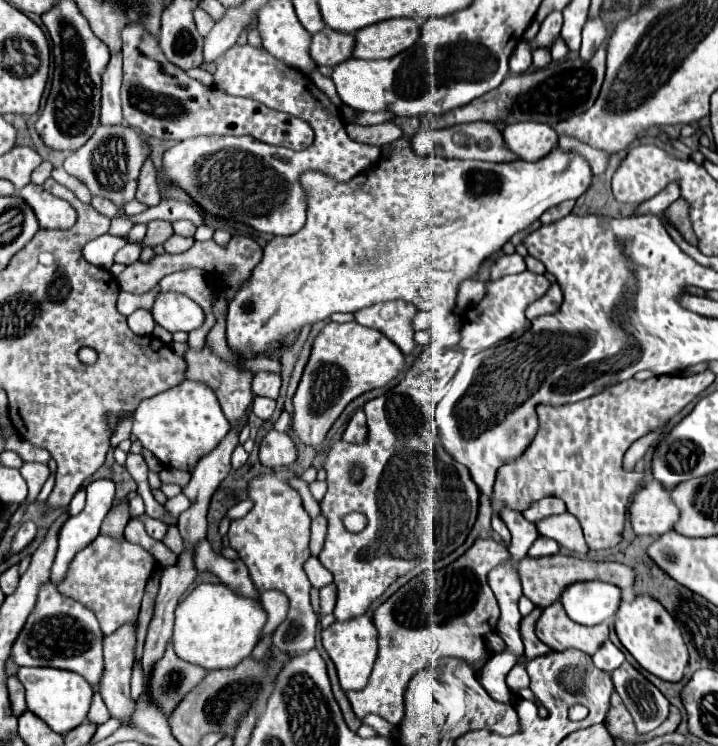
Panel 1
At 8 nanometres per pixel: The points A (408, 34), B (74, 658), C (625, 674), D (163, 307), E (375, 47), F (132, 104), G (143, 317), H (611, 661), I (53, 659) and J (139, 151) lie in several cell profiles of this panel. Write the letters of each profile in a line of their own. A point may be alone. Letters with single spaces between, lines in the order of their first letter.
A E
B I
C
D
F
G
H
J

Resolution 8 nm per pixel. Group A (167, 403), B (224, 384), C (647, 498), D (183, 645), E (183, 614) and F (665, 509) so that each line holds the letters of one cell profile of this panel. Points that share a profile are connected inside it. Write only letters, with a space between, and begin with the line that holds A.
A
B
C F
D E

